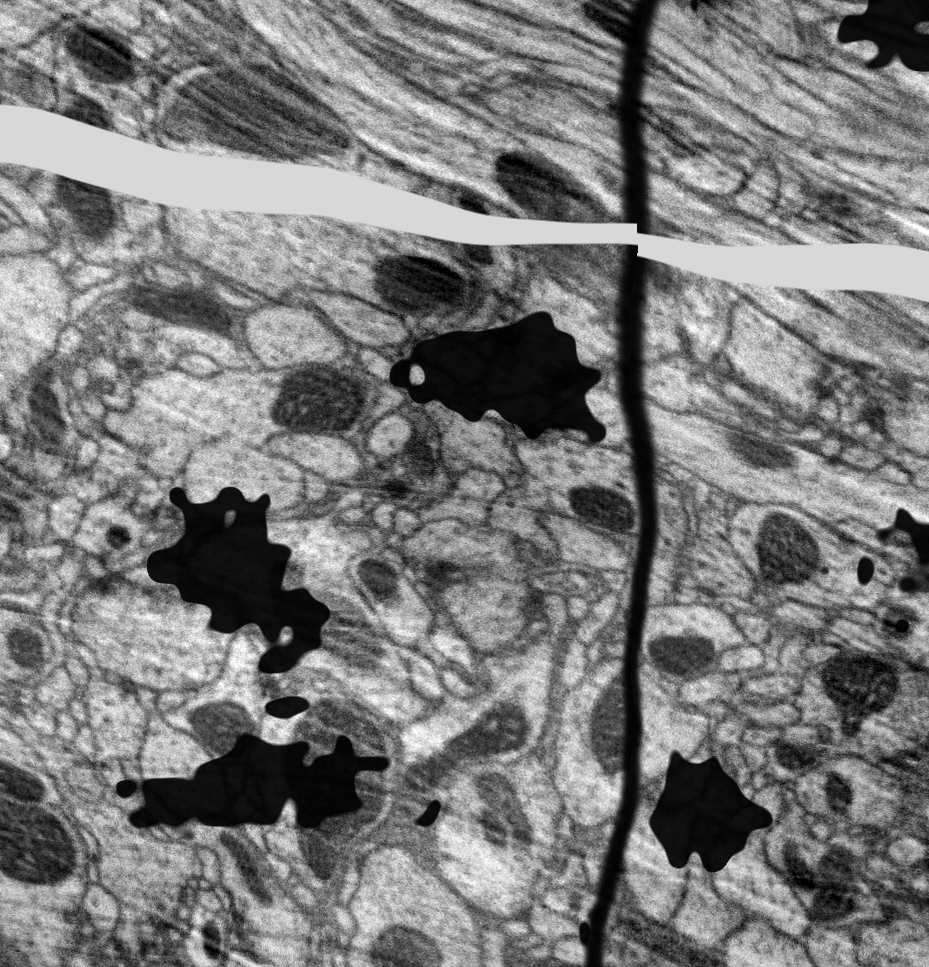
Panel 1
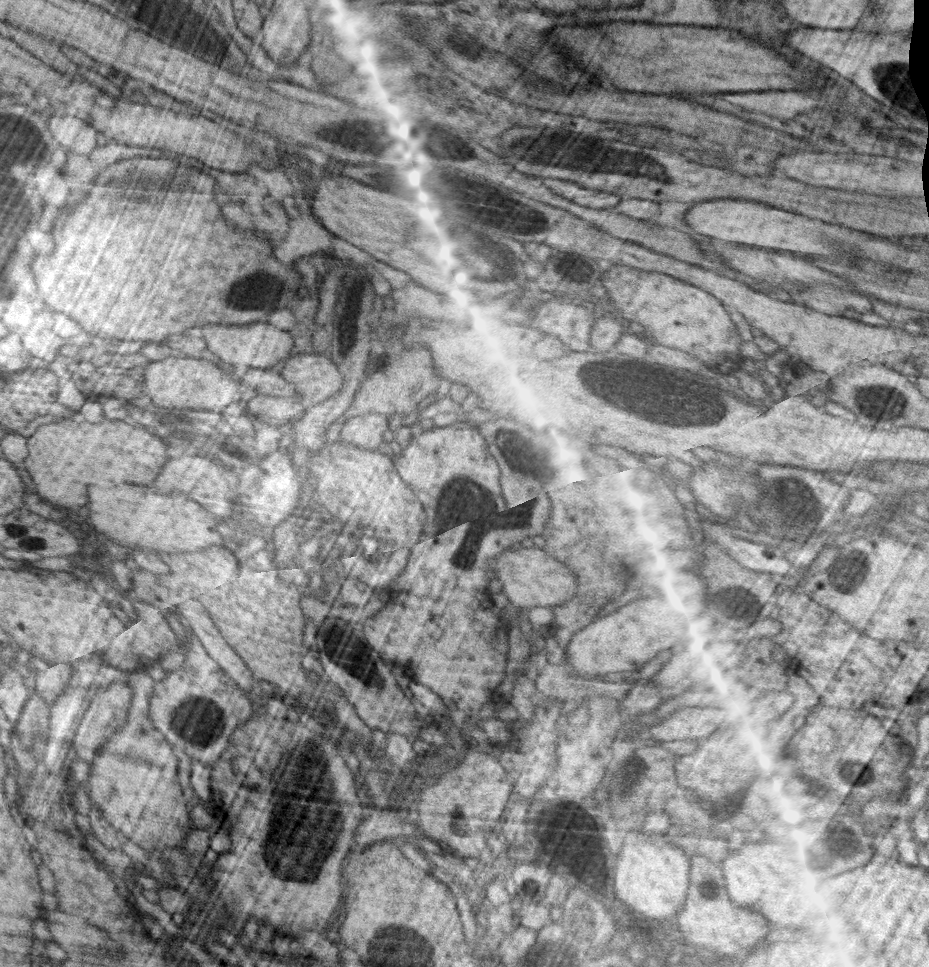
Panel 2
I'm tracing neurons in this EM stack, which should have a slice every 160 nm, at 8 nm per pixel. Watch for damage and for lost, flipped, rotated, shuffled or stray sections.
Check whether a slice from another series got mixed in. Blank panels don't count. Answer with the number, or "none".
none

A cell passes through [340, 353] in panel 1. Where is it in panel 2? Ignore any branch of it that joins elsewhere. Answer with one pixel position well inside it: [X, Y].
[177, 382]

